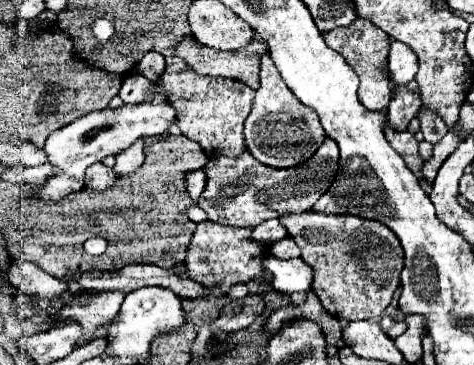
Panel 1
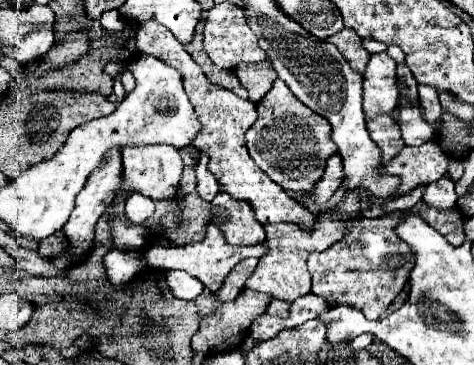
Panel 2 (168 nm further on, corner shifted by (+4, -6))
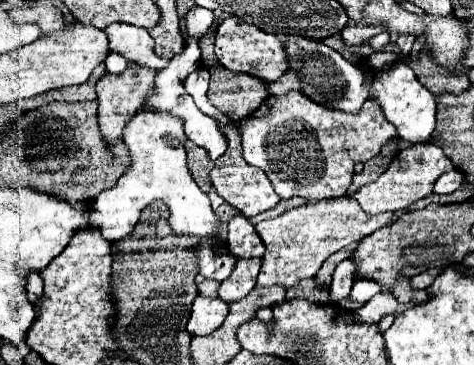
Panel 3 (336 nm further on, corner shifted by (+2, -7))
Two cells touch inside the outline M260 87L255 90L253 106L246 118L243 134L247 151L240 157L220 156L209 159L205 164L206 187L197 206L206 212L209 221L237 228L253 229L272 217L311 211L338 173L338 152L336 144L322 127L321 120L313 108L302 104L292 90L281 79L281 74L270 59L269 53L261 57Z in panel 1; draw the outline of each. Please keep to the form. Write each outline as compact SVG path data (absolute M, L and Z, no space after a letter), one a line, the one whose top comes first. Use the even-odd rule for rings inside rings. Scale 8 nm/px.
M269 53L261 57L259 77L260 87L255 90L253 106L243 128L247 151L255 160L272 169L303 164L317 152L327 137L319 116L313 108L302 104L282 81Z
M329 137L323 141L317 152L308 161L293 168L272 169L255 160L250 152L240 157L220 156L209 159L205 164L206 187L197 206L206 212L209 221L237 228L253 229L272 217L311 211L338 173L338 152L336 144Z

